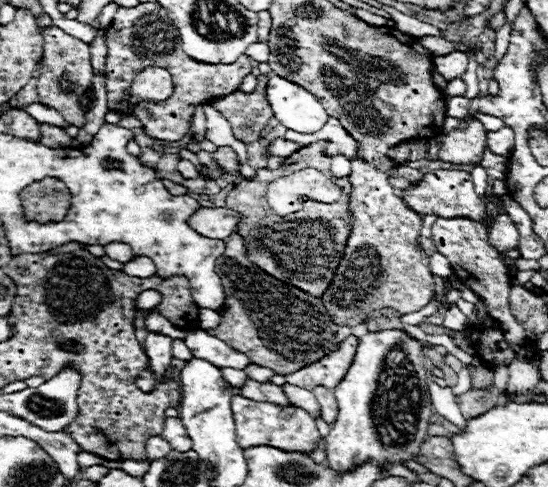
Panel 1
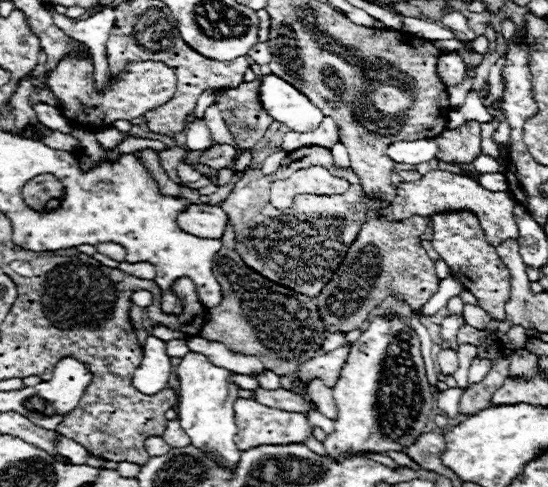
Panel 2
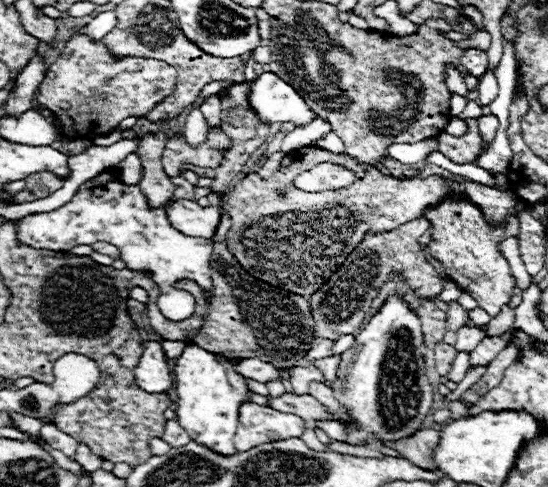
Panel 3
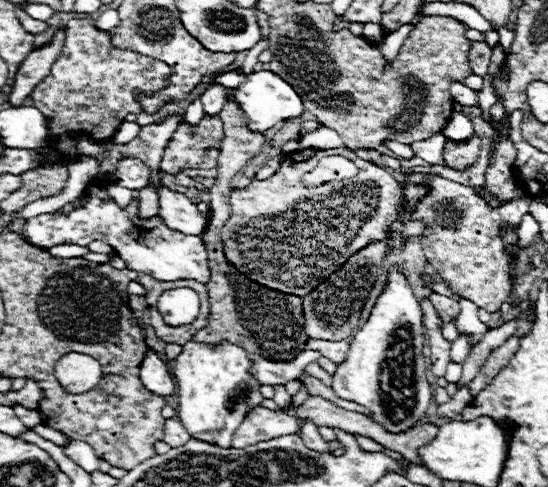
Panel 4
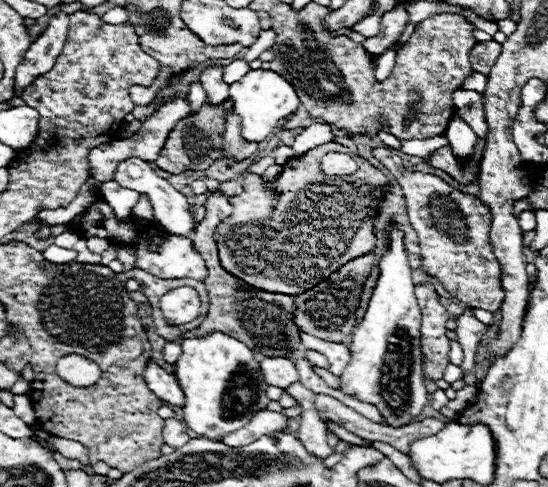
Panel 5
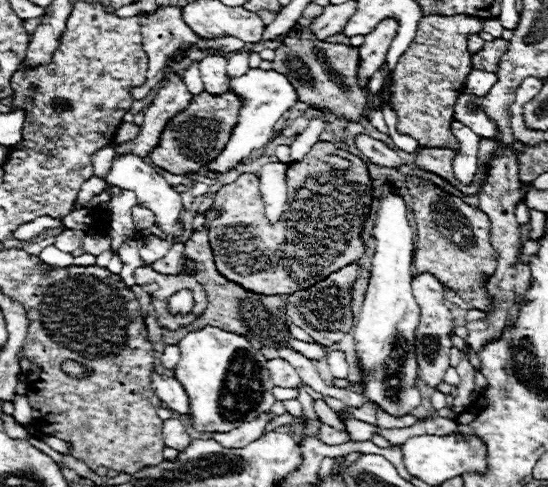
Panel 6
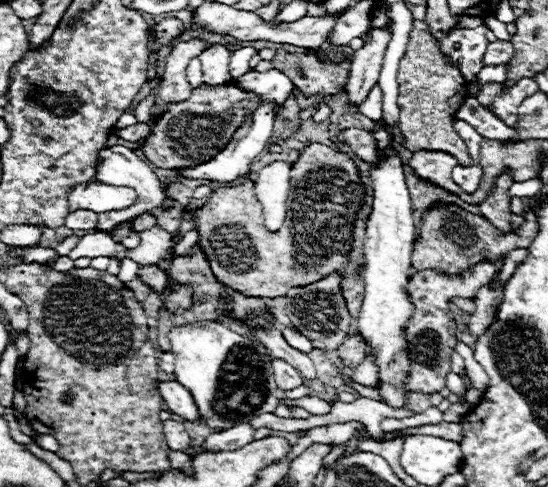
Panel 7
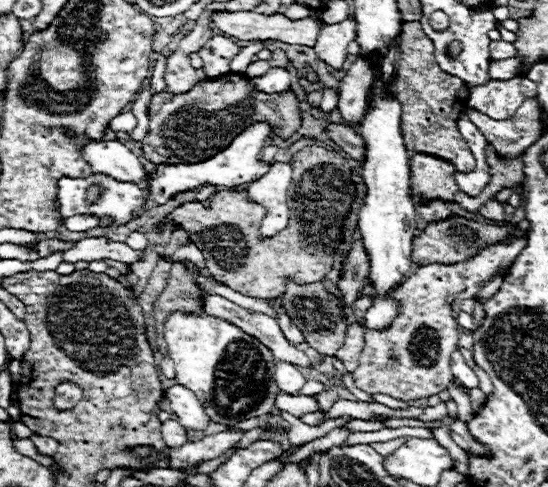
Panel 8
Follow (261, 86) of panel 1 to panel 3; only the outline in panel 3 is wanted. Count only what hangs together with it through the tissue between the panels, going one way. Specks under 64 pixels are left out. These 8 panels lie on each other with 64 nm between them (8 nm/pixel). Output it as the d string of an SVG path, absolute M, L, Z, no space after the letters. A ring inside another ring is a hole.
M236 84L232 88L222 90L222 94L220 94L220 98L222 98L220 120L222 120L222 130L230 138L230 148L224 152L224 162L216 168L216 178L214 178L214 184L212 184L212 192L218 196L218 200L222 200L226 196L226 190L230 190L230 184L236 178L236 174L244 168L250 154L254 150L258 150L264 144L266 136L268 136L270 126L268 124L264 126L264 124L256 122L254 112L250 110L246 96L248 96L248 84Z

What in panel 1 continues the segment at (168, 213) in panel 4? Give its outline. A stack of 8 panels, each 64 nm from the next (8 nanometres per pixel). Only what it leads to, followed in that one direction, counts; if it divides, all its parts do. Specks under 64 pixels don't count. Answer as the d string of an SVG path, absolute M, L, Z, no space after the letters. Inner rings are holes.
M200 208L196 214L188 218L188 226L206 238L226 240L232 232L236 232L238 214L228 208Z

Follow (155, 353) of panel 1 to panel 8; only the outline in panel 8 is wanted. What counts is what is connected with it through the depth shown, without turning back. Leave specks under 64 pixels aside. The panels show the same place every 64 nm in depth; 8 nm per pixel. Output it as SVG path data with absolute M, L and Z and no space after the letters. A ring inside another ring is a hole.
M176 384L164 392L164 398L168 400L172 412L178 416L178 422L184 426L186 432L208 428L210 418L192 390Z

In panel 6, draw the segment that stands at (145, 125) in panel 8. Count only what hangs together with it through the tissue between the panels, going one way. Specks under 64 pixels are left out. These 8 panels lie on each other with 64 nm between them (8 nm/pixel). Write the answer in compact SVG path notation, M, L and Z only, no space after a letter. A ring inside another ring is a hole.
M122 122L114 135L113 141L116 141L115 143L124 143L133 140L139 134L139 131L138 126L127 125L126 122Z

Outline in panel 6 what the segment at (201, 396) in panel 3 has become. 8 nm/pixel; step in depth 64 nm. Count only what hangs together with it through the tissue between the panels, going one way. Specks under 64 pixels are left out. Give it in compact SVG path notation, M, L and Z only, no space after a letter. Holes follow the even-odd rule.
M206 326L188 332L176 346L180 348L180 362L174 374L188 392L190 416L196 430L228 432L272 410L276 398L272 396L272 378L264 366L266 358L246 338L216 326Z

